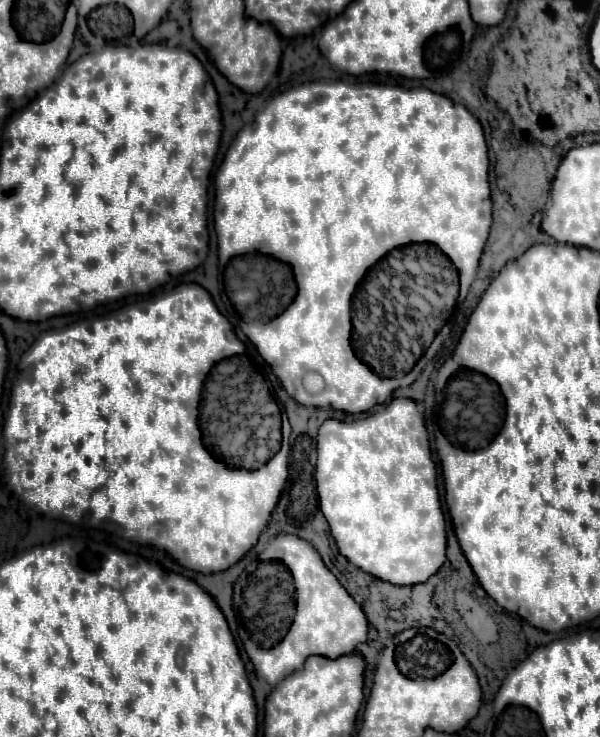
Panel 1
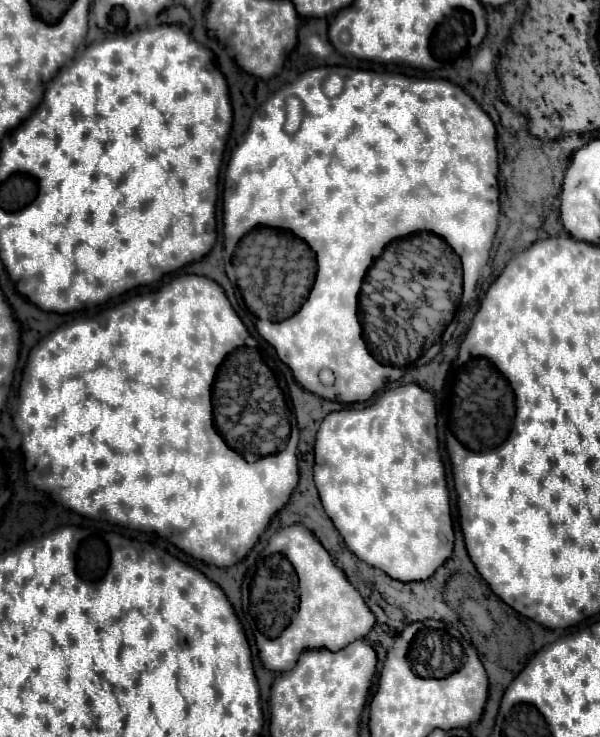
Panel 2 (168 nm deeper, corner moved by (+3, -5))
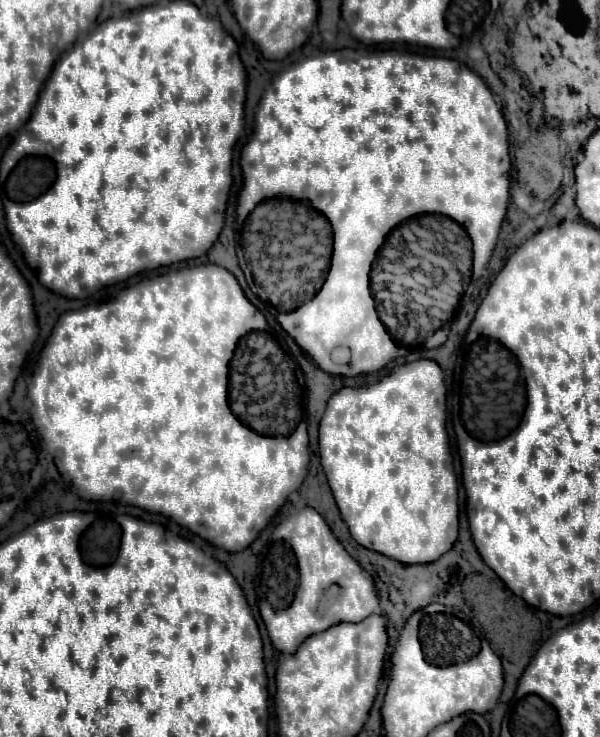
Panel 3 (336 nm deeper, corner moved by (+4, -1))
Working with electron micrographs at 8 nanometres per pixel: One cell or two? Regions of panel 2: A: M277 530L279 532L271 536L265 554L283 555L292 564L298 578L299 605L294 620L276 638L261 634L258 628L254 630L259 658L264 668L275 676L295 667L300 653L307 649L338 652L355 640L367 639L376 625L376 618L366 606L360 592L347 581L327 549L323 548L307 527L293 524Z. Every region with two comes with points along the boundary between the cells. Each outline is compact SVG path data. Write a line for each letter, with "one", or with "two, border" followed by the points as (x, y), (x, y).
A: one

